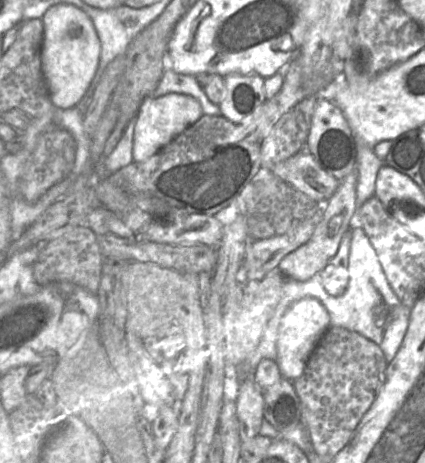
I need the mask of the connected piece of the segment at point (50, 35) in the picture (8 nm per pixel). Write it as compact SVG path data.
M71 4L51 7L42 21L41 68L52 104L61 109L75 107L85 96L96 74L101 53L99 37L90 17Z

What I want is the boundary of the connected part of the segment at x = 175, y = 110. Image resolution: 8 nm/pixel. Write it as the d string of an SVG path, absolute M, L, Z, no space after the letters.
M170 94L160 98L147 97L137 113L134 130L133 161L141 163L161 151L175 137L194 125L204 115L200 103L184 94Z

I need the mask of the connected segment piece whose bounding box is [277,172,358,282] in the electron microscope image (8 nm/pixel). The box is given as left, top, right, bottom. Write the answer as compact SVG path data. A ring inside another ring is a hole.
M356 173L349 174L340 184L335 195L325 204L323 219L316 227L310 240L288 254L278 265L277 270L286 278L304 282L319 275L336 256L343 236L357 225L358 208L356 204Z

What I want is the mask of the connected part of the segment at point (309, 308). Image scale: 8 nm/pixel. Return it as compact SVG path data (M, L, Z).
M307 297L294 302L284 313L278 327L277 358L283 377L294 381L302 375L306 362L323 331L329 325L329 313L315 298Z

